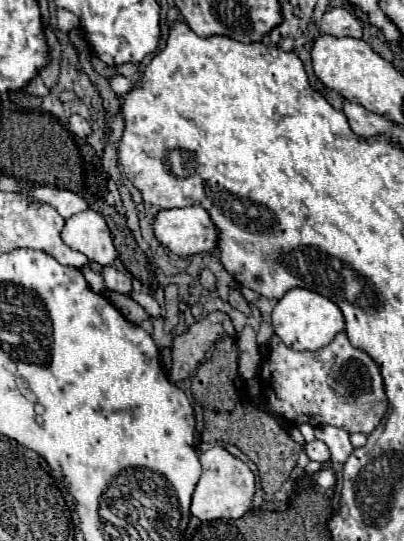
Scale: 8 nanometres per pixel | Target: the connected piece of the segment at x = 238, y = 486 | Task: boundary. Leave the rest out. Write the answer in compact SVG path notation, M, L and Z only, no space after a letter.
M212 446L206 452L202 452L200 464L202 464L202 476L192 496L192 508L190 508L192 514L202 522L242 518L252 508L252 496L256 490L254 472L240 458L232 456L222 446Z

